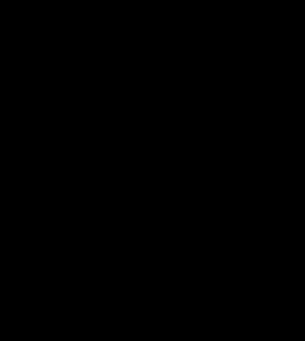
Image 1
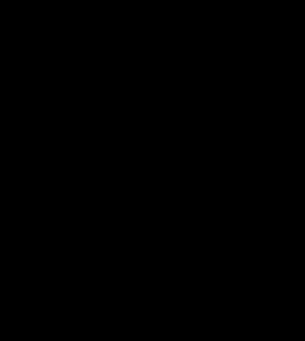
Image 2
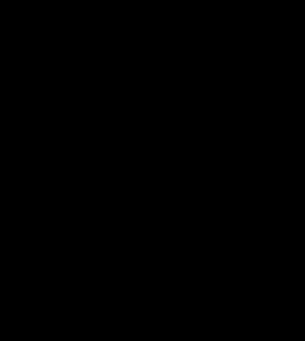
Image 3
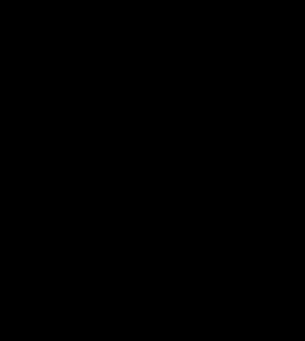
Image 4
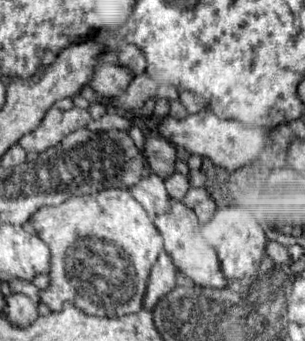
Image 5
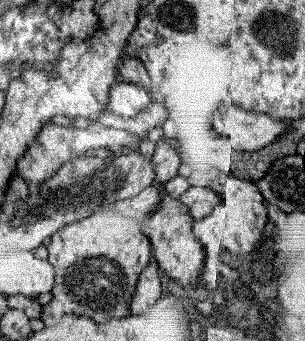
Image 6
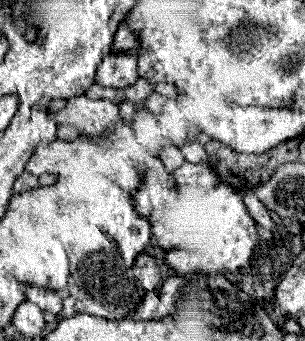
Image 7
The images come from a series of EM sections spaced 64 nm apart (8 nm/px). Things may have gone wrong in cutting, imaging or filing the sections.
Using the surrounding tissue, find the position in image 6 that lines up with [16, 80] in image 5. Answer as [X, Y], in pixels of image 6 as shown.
[12, 92]

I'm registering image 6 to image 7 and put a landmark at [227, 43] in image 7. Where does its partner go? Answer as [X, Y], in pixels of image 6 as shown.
[241, 25]

